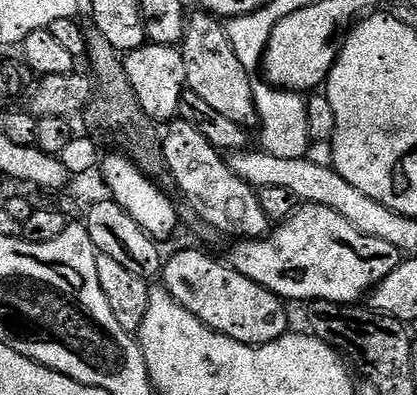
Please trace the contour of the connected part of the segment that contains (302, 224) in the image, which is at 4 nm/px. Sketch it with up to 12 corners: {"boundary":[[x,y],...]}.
{"boundary":[[303,204],[229,263],[285,302],[350,304],[401,262]]}

